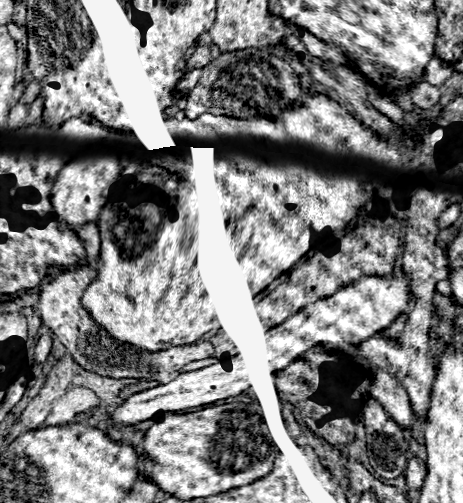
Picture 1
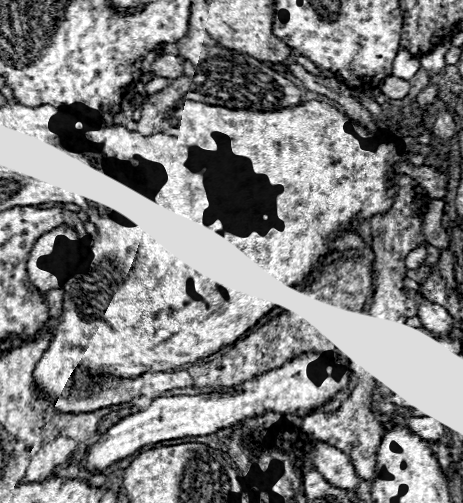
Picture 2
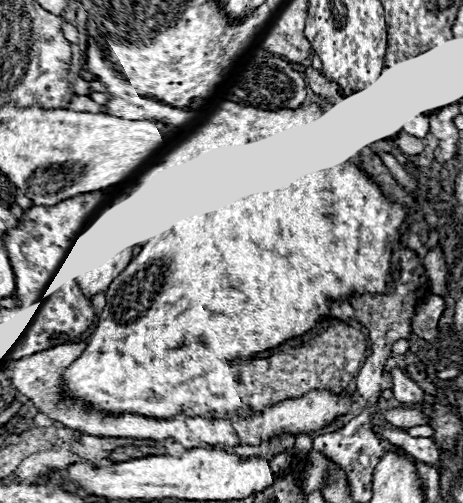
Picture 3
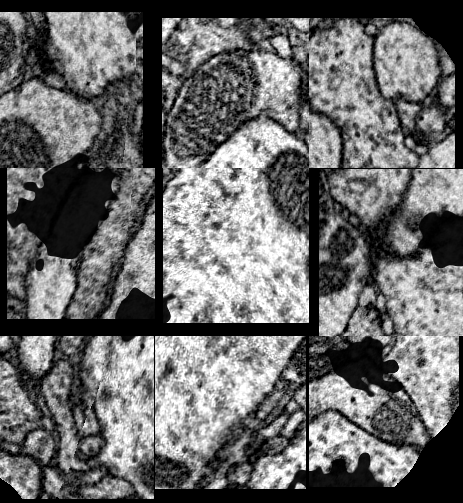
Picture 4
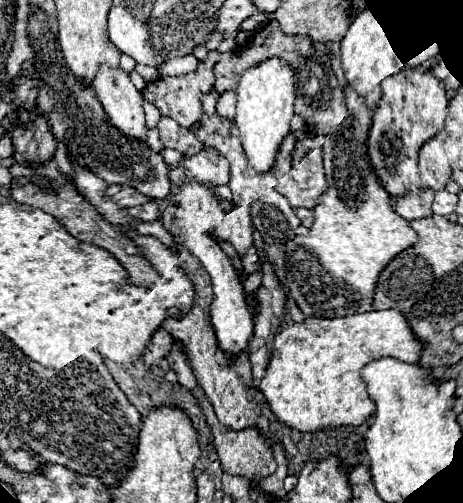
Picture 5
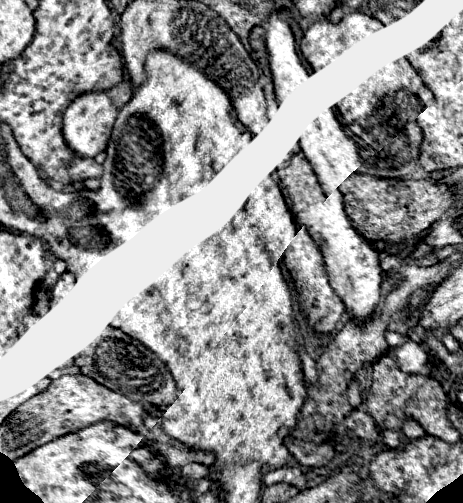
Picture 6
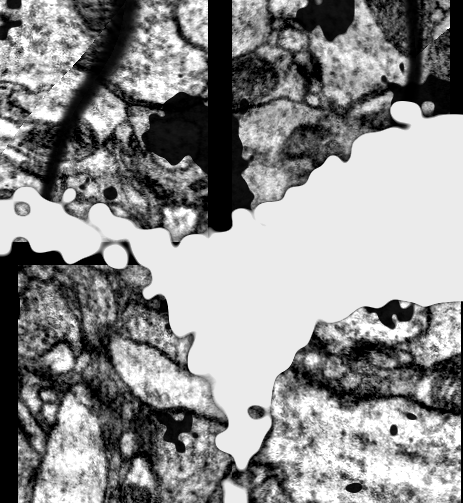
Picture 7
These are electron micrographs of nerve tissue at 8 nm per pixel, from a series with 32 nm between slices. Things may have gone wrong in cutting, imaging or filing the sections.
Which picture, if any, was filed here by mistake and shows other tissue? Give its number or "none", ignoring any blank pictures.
5

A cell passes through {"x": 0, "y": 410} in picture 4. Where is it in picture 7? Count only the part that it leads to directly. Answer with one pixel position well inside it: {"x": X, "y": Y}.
{"x": 50, "y": 319}

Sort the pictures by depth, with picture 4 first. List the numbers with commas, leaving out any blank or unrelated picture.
4, 7, 6, 1, 2, 3

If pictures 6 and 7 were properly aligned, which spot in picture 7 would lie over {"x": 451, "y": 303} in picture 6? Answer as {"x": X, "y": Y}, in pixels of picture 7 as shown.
{"x": 77, "y": 426}

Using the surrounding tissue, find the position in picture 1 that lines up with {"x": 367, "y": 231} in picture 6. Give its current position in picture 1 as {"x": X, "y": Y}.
{"x": 329, "y": 354}

